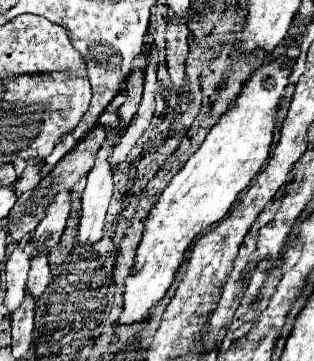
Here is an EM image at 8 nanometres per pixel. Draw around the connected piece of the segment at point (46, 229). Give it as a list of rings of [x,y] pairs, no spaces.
[[[69,189],[59,191],[59,195],[47,207],[43,221],[35,229],[35,235],[31,241],[33,249],[49,251],[59,241],[59,237],[65,229],[65,221],[69,217],[69,209],[71,209],[71,191]]]

